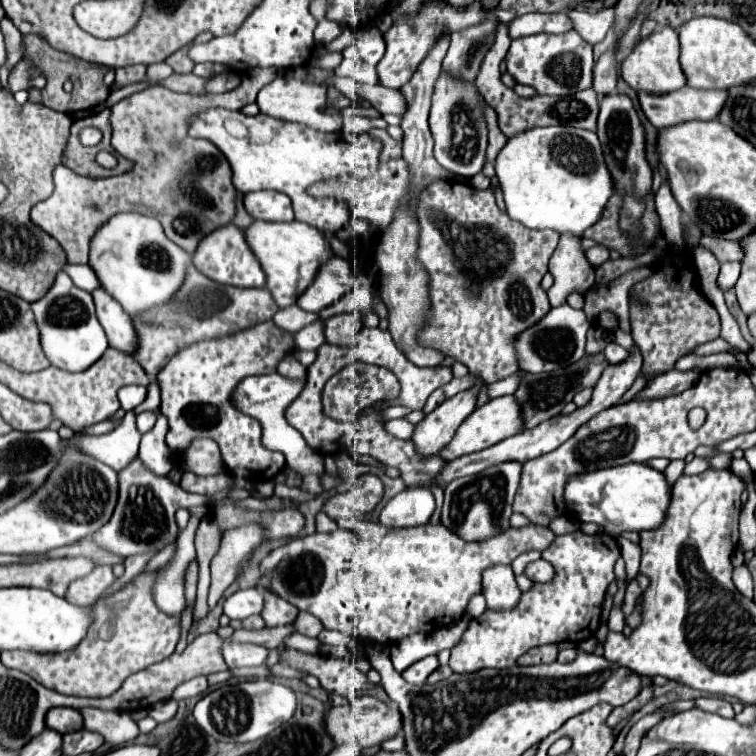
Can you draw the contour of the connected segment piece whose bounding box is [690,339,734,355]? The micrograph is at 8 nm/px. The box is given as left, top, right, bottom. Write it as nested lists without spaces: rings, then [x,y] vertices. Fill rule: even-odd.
[[[714,339],[714,341],[708,341],[704,345],[698,345],[690,353],[694,353],[694,355],[710,355],[710,353],[720,353],[720,351],[734,351],[734,349],[724,339]]]

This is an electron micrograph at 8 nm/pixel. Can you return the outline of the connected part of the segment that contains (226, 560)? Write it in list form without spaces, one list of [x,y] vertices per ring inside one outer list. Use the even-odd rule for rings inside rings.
[[[256,523],[224,533],[220,549],[212,559],[212,583],[208,591],[208,609],[212,609],[220,601],[224,589],[236,579],[238,563],[250,553],[254,545],[260,543],[260,539],[262,539],[262,527]]]

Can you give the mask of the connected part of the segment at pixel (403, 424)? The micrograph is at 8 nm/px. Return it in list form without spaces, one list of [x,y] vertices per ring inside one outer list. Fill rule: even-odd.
[[[392,419],[392,421],[386,421],[386,423],[384,423],[384,429],[386,429],[388,433],[400,437],[400,439],[410,439],[412,427],[414,427],[414,425],[408,423],[406,419]]]

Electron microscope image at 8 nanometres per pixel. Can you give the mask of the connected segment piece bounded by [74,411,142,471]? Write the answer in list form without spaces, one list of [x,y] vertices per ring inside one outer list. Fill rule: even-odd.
[[[128,411],[124,415],[124,421],[120,427],[116,427],[112,433],[106,435],[82,435],[74,437],[76,445],[96,457],[98,461],[106,463],[114,471],[122,471],[122,467],[128,467],[138,457],[138,443],[140,443],[140,433],[136,429],[136,415],[134,411]]]

